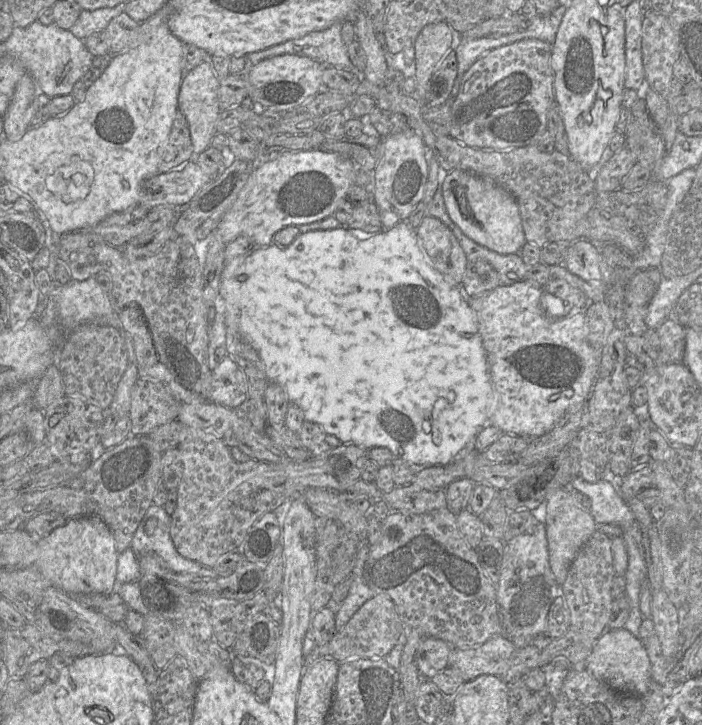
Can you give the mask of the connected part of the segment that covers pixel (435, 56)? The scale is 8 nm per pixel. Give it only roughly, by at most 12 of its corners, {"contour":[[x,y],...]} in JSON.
{"contour":[[446,21],[426,25],[414,41],[416,90],[429,79],[452,49]]}

